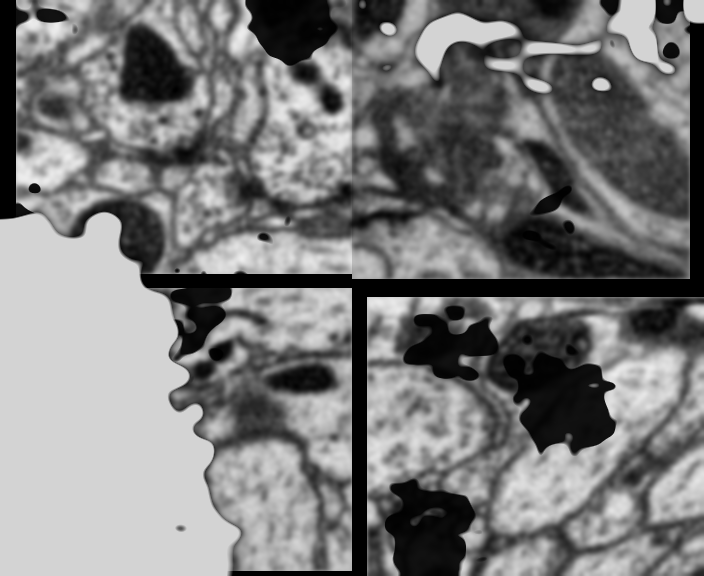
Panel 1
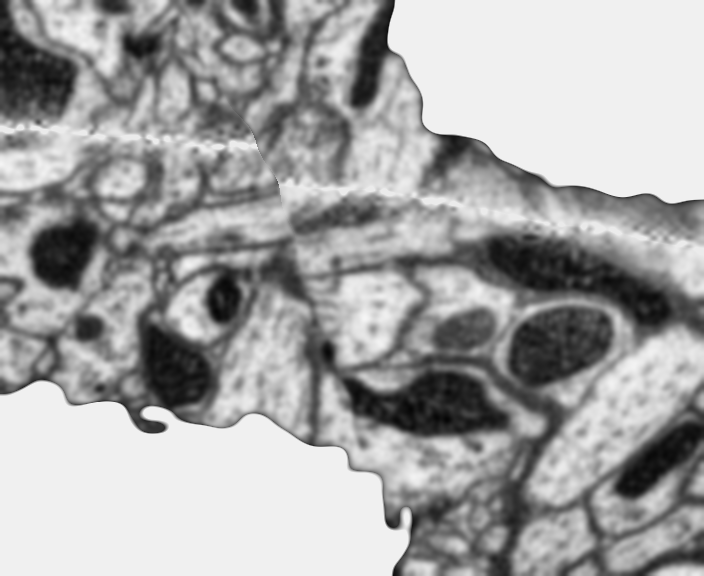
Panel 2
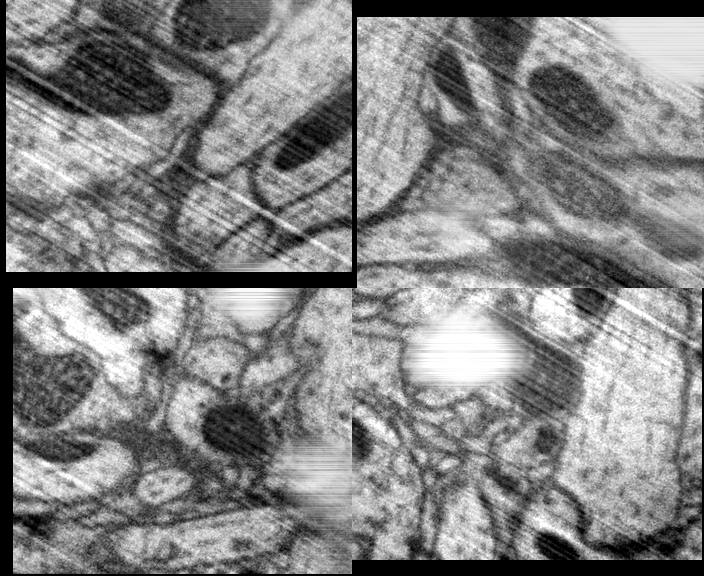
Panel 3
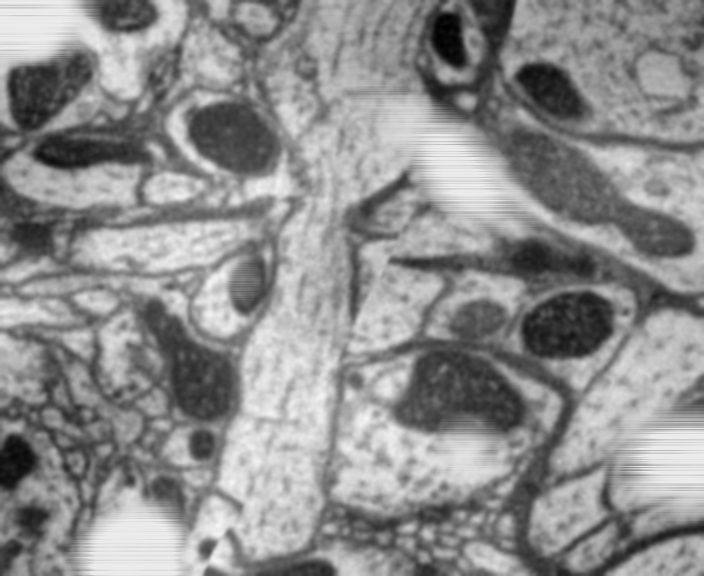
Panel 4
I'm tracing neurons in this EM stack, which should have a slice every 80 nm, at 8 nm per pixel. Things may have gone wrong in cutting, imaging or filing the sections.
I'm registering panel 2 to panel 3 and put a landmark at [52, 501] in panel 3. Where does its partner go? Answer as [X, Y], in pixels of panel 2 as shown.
[26, 195]

